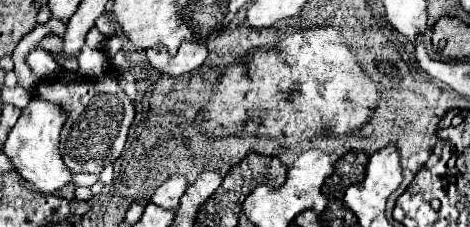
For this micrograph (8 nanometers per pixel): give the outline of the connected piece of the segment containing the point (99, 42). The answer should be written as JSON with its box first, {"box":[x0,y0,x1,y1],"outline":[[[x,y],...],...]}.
{"box":[85,27,105,49],"outline":[[[91,27],[91,29],[89,29],[89,35],[87,35],[85,41],[87,41],[87,45],[93,47],[93,49],[103,49],[103,45],[105,45],[105,37],[99,33],[97,27]]]}

